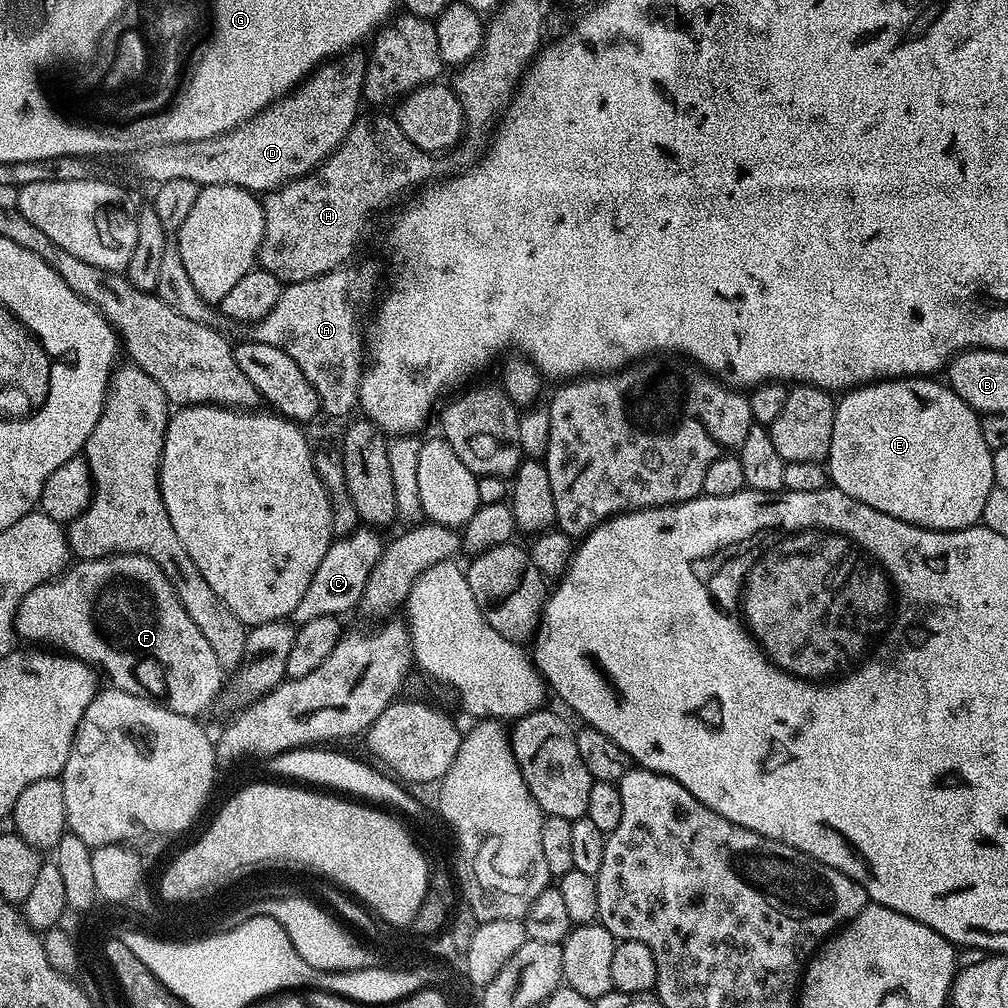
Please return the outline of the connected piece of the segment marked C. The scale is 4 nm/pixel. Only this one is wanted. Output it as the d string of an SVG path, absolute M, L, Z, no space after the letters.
M360 528L348 536L333 541L295 610L294 618L299 625L308 624L318 617L338 616L341 615L340 612L355 609L359 605L370 570L380 560L384 549L377 536L379 535L371 529Z

